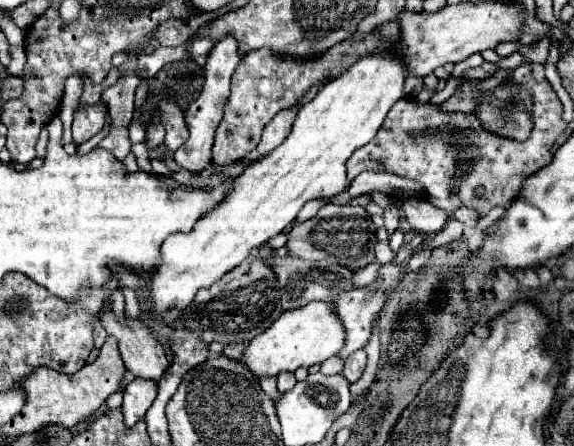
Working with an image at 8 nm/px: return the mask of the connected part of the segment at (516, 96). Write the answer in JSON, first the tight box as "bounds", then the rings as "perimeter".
{"bounds":[473,85,531,141],"perimeter":[[[499,85],[493,93],[483,93],[477,99],[477,109],[473,111],[475,117],[483,123],[483,129],[495,133],[495,135],[503,135],[507,139],[515,139],[515,141],[525,141],[531,135],[531,95],[527,95],[527,91],[523,91],[523,87],[515,87],[515,85]]]}

